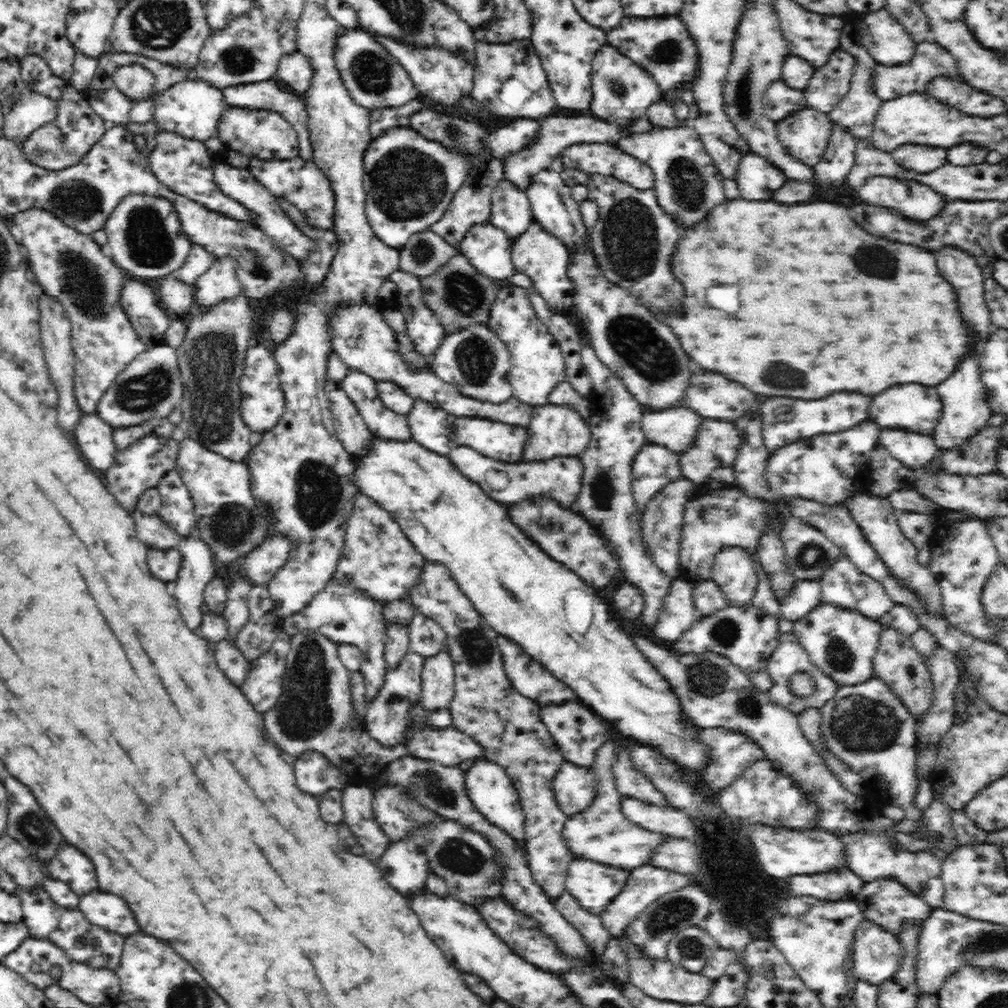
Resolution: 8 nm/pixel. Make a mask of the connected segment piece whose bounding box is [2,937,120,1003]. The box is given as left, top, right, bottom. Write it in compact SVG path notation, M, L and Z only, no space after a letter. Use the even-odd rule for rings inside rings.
M26 937L16 950L3 956L2 960L4 960L2 962L3 966L6 966L8 970L16 972L33 986L45 989L56 984L56 986L66 990L74 991L86 1002L109 1003L120 992L120 982L118 982L114 972L90 968L90 966L80 964L80 962L72 962L64 954L64 950L60 950L58 946L54 946L48 940L36 940L36 938Z

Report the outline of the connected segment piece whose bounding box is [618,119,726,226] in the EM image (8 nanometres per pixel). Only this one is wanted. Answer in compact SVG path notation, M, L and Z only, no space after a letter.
M683 120L680 126L673 128L659 127L650 124L650 130L644 132L628 131L618 139L619 145L632 156L639 158L642 162L652 167L655 183L653 186L660 206L663 206L670 214L674 214L679 222L690 226L692 222L698 222L708 214L708 210L714 204L724 202L723 174L714 166L711 155L705 151L704 143L701 141L698 131L694 127L695 121Z

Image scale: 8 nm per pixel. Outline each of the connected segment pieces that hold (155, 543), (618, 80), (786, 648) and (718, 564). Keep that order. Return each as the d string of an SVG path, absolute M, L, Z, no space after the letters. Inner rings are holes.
M135 509L136 538L142 540L150 549L170 549L178 547L182 541L180 535L157 513L146 514Z
M606 44L596 53L591 73L593 116L607 123L642 118L648 106L660 98L661 92L648 71L636 64L627 54L622 54L615 46Z
M792 632L779 635L778 646L766 662L766 672L772 679L772 686L770 690L767 690L770 698L796 714L806 708L818 707L820 709L826 700L834 696L834 692L838 687L834 679L816 668L806 649Z
M723 546L716 554L712 579L719 584L730 602L735 604L750 603L750 598L752 598L757 584L754 562L753 553L743 546Z

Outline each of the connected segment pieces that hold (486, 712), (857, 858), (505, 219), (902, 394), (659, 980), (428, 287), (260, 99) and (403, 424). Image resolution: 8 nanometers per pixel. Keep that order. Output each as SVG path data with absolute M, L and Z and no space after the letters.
M428 561L424 572L420 575L418 584L411 590L410 601L416 610L434 619L446 633L447 645L445 652L452 661L454 669L454 686L452 702L448 706L452 725L460 732L476 739L486 749L485 758L499 763L513 780L513 785L519 794L527 825L525 826L525 843L527 844L527 862L534 880L547 891L548 896L555 898L564 890L568 864L575 857L574 851L563 835L565 825L570 822L556 800L554 785L560 767L567 761L563 750L541 721L540 701L520 694L513 687L505 671L504 661L499 649L498 633L482 618L470 599L460 590L458 583L452 578L444 566Z
M860 833L841 837L841 839L847 846L850 870L858 874L864 882L872 882L872 880L880 880L880 878L896 880L912 892L912 895L920 897L934 910L942 909L946 904L944 903L945 888L941 879L942 854L936 854L930 850L894 851L894 849L890 849L888 839L880 837L880 835Z
M502 179L491 194L489 222L501 228L510 242L525 234L537 220L533 215L527 194Z
M904 382L904 384L894 384L888 390L882 390L880 394L874 394L870 398L868 414L870 414L870 420L874 420L880 426L906 428L906 430L930 435L938 423L938 416L941 414L941 402L934 386Z
M624 936L621 938L622 945L628 949L630 979L636 988L640 988L642 992L650 998L659 1001L677 1002L680 1004L700 1004L708 1000L710 993L716 986L716 980L704 975L703 973L692 973L685 970L679 965L668 961L650 961L638 955L635 948L631 946Z
M462 253L451 258L439 271L424 277L421 281L423 299L435 311L448 335L470 328L472 325L488 326L493 302L504 284L480 274Z
M272 80L254 82L246 85L230 86L223 90L225 99L232 107L248 109L266 109L281 114L297 132L299 138L299 155L310 159L312 147L309 141L306 102L298 93L280 88Z
M348 366L340 383L358 407L371 433L384 438L411 438L407 415L398 414L384 404L379 395L379 381L372 375Z

